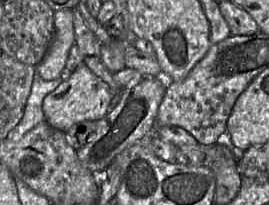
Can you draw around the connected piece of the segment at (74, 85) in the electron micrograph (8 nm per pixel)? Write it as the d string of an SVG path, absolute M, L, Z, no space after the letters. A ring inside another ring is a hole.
M82 63L69 78L62 81L43 99L45 122L55 129L66 132L78 122L98 121L109 112L111 99L112 92L109 86Z

